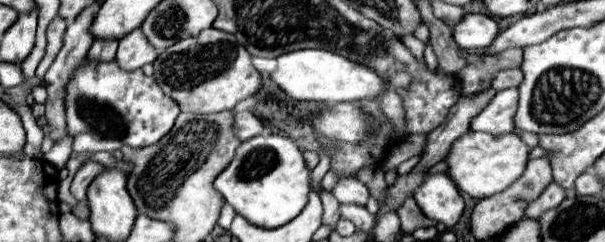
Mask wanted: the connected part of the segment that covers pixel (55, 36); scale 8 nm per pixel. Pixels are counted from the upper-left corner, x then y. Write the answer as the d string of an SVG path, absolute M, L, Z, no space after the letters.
M55 17L55 19L49 23L49 27L47 27L47 51L45 51L43 61L41 61L39 67L37 67L37 73L35 73L37 77L43 79L45 71L49 69L49 65L51 65L53 59L55 59L55 55L59 53L59 49L61 49L61 45L63 45L63 31L65 31L65 27L67 27L67 21L61 19L61 17Z

